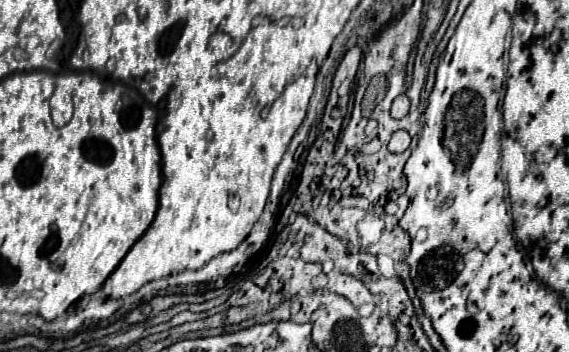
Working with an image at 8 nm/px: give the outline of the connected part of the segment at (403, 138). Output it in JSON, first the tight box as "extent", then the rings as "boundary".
{"extent":[388,131,410,153],"boundary":[[[396,131],[388,143],[388,151],[390,153],[402,153],[406,151],[410,145],[410,135],[406,131]]]}

